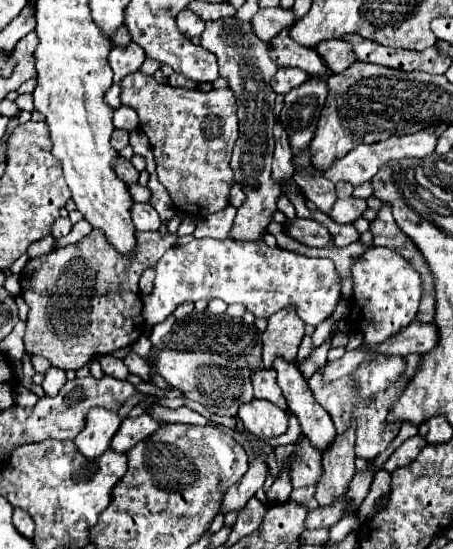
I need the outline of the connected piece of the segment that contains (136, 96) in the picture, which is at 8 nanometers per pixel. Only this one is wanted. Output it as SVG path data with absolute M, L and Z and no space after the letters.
M133 72L131 76L125 76L121 82L121 104L133 108L139 114L139 130L149 138L149 144L153 148L157 178L167 188L177 210L185 212L191 218L201 218L201 216L205 218L229 206L229 190L233 186L233 170L229 162L233 144L239 134L235 96L231 88L209 90L209 92L173 88L169 84L157 84L153 76L147 76L143 72Z

